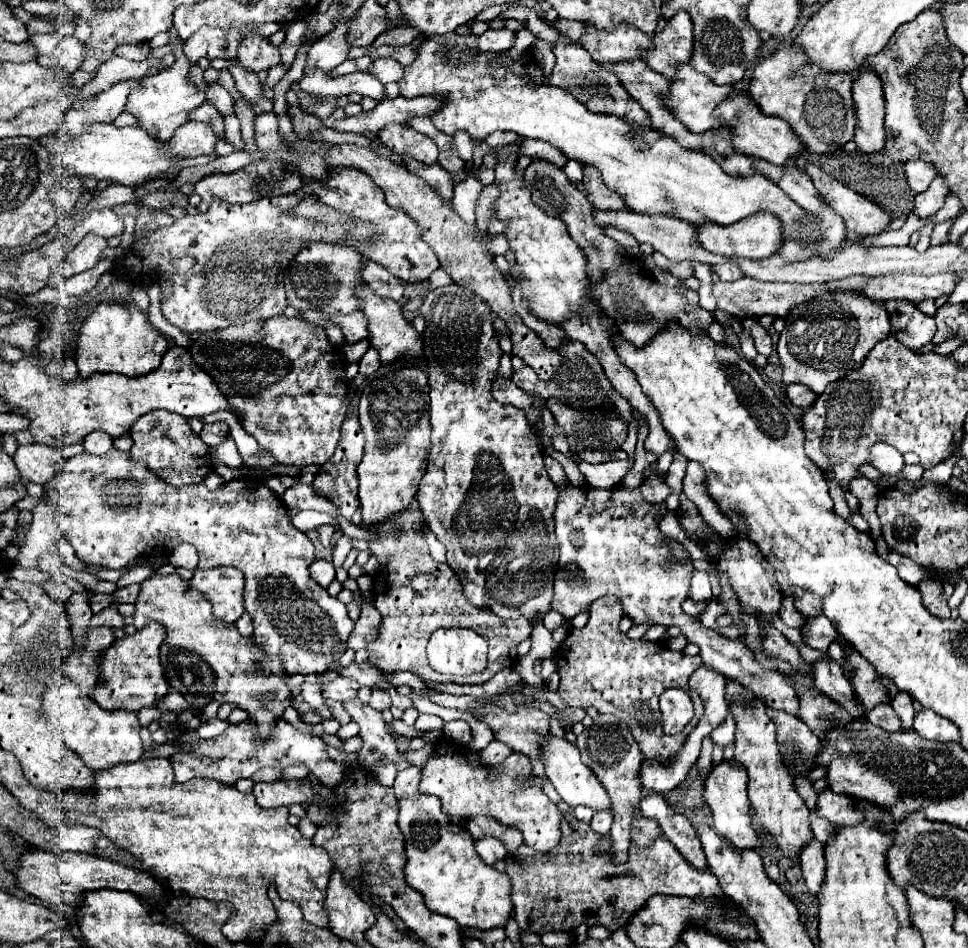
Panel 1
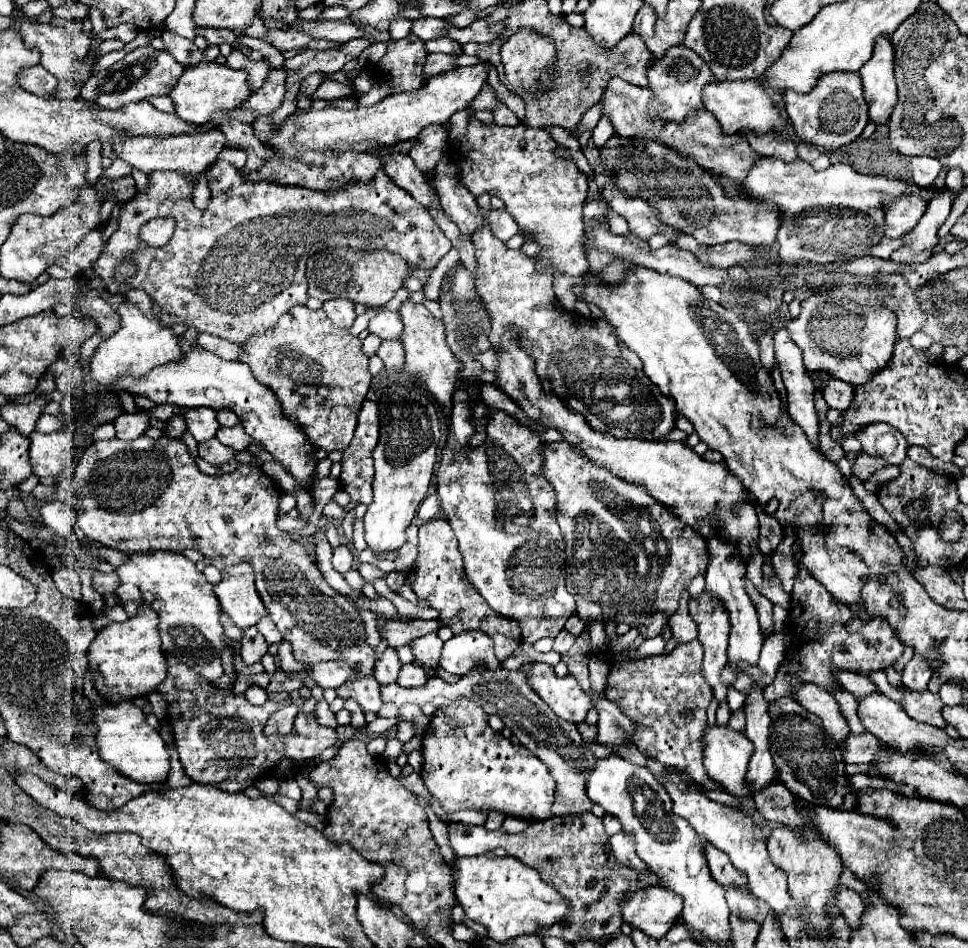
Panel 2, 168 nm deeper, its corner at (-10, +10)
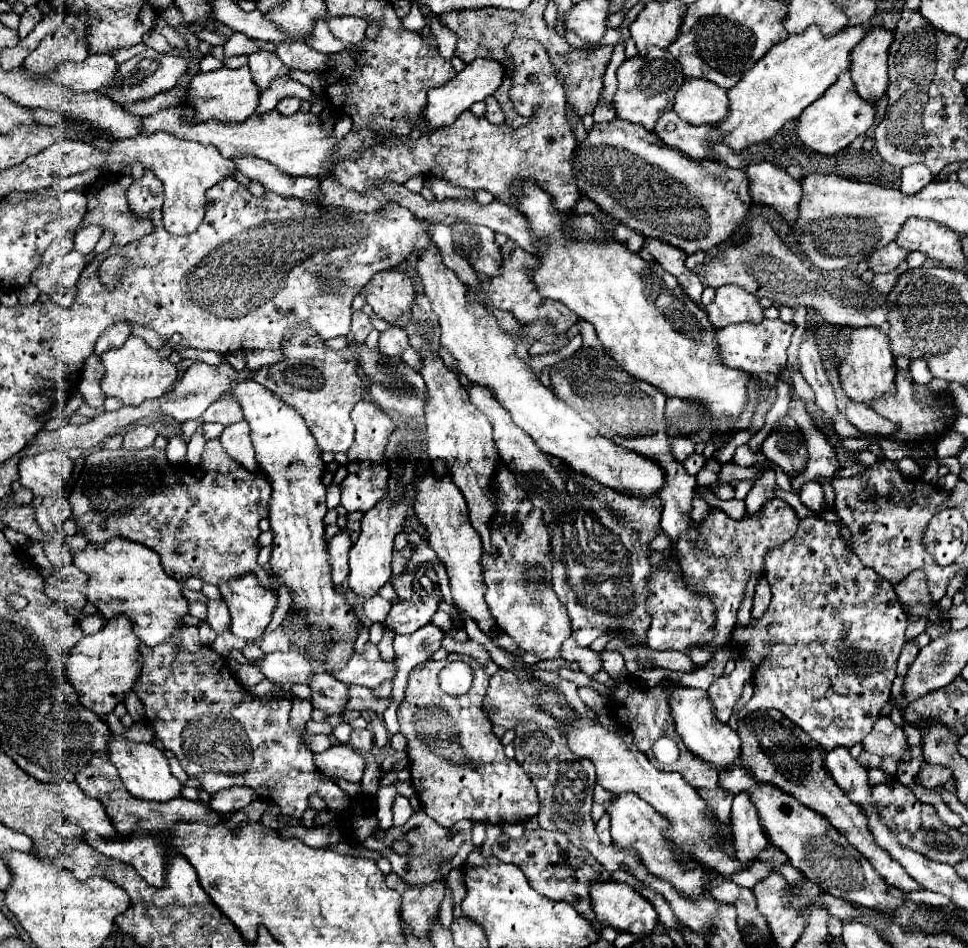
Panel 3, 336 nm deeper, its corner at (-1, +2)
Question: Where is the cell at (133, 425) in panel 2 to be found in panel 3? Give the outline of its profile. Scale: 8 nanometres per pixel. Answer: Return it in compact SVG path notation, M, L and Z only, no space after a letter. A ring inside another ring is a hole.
M136 426L124 434L124 448L132 448L132 450L150 448L156 436L158 432L154 430L154 426Z

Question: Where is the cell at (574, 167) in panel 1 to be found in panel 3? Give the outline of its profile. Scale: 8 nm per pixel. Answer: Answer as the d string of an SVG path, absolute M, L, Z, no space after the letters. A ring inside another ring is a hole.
M600 94L600 100L598 100L598 106L594 108L594 122L610 122L616 118L616 112L614 112L614 106L610 102L604 100L604 96Z

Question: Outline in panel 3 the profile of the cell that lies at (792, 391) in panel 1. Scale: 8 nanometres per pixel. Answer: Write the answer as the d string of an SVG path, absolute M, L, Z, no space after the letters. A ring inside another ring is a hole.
M850 402L846 406L848 420L862 432L862 434L880 434L880 436L892 436L898 432L898 426L890 422L888 418L882 418L880 414L874 414L866 404Z

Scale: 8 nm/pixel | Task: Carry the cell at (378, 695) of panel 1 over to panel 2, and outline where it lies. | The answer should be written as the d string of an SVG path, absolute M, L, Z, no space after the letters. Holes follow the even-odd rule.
M387 648L385 654L381 656L381 660L375 664L373 676L375 676L375 680L377 680L379 684L387 686L387 684L395 684L395 682L397 682L399 670L401 670L401 662L399 662L395 650L393 650L393 648Z

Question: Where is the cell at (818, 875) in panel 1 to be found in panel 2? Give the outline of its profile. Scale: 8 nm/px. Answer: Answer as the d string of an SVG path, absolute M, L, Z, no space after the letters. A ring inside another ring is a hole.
M839 886L839 894L835 894L835 904L843 912L847 924L851 928L855 928L859 924L861 912L863 912L863 902L861 902L859 894L849 890L849 888L845 888L845 886Z

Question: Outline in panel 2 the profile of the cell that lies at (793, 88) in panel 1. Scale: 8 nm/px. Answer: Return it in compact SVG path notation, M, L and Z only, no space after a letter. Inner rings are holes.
M823 74L815 84L815 90L807 94L785 90L783 102L797 136L821 150L837 150L853 142L869 122L859 74Z

